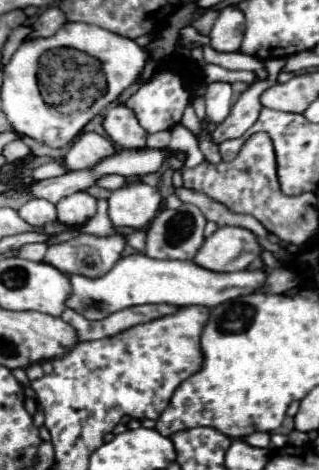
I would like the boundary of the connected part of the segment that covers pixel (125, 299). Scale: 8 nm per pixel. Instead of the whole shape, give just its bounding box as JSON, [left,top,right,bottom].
[64,253,266,321]

